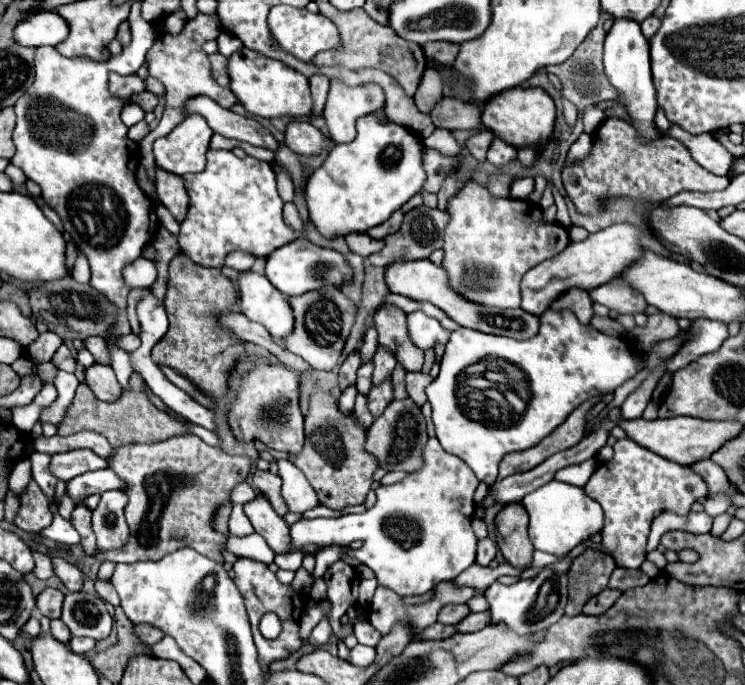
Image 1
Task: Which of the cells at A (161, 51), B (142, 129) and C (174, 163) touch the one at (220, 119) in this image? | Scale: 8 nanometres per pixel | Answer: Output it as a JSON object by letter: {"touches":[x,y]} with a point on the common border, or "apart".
{"A":{"touches":[207,97]},"B":"apart","C":{"touches":[204,118]}}

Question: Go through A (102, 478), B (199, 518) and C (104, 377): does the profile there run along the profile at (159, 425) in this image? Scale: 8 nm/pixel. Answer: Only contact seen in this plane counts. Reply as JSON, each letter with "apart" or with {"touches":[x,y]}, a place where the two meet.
{"A":"apart","B":{"touches":[124,443]},"C":{"touches":[100,399]}}

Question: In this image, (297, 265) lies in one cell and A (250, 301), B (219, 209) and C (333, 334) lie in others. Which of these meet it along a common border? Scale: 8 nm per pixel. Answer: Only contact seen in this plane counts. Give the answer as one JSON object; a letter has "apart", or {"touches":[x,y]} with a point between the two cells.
{"A":{"touches":[273,286]},"B":{"touches":[283,245]},"C":{"touches":[314,289]}}

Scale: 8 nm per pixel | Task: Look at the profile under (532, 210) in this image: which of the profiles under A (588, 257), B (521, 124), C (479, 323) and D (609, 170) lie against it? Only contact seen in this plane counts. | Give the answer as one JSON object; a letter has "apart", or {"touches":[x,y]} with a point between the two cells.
{"A":{"touches":[534,267]},"B":"apart","C":{"touches":[469,300]},"D":"apart"}

